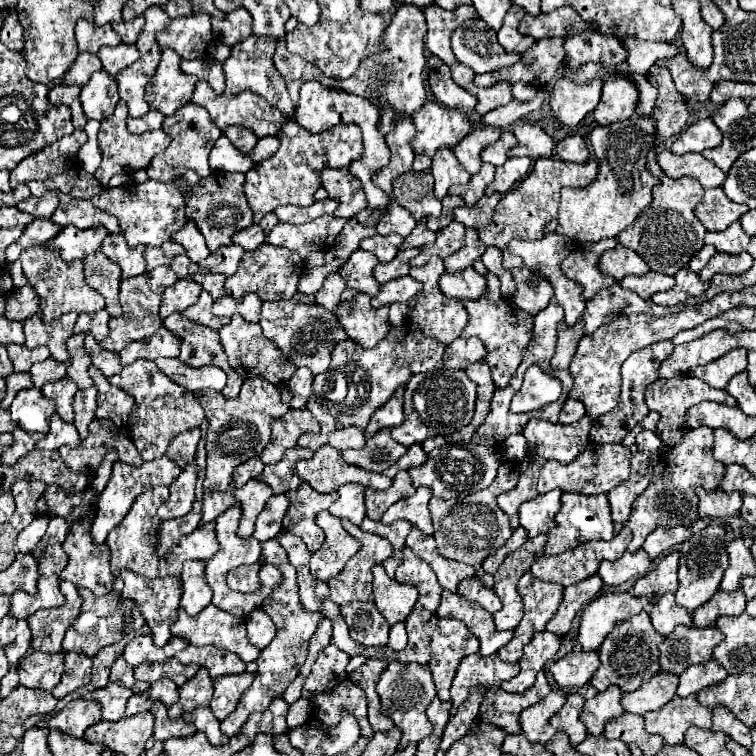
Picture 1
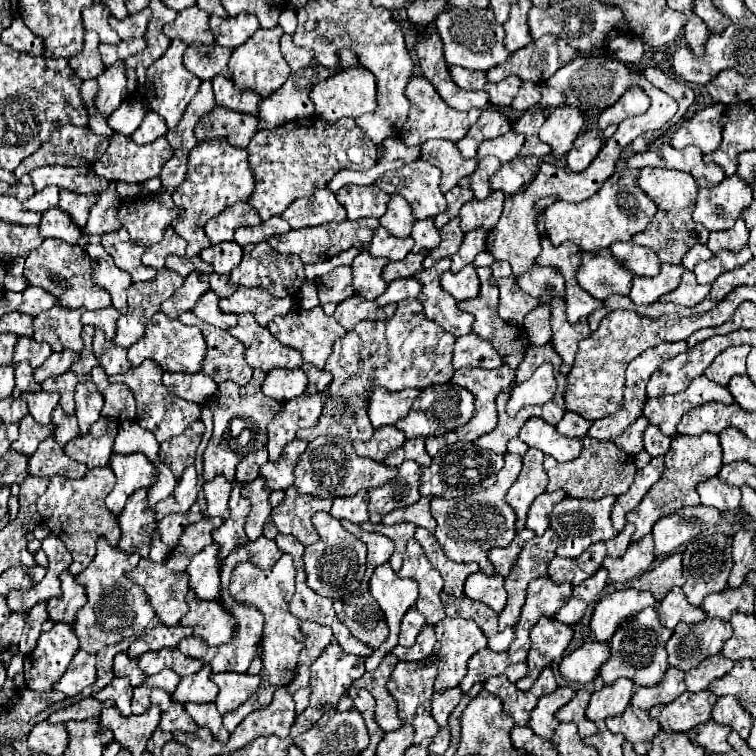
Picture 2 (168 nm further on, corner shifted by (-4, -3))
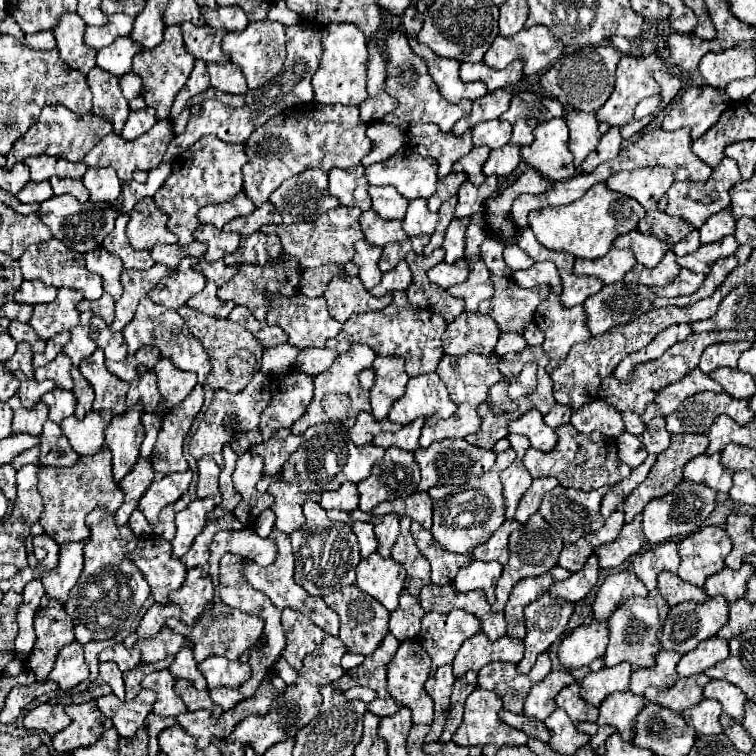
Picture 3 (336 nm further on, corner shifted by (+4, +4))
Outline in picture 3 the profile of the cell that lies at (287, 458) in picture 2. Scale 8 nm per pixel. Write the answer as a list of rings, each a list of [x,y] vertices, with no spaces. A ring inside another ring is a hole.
[[[280,429],[266,443],[252,445],[250,453],[264,459],[264,473],[262,473],[262,477],[274,477],[280,471],[280,467],[284,465],[284,461],[288,457],[288,453],[284,451],[284,441],[290,435],[292,435],[290,429]]]

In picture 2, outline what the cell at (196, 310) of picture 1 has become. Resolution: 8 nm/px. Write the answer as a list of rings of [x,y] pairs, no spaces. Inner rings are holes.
[[[208,290],[200,298],[200,302],[192,308],[192,312],[200,320],[204,320],[204,322],[208,322],[212,326],[218,326],[218,328],[232,328],[232,326],[236,326],[236,320],[238,320],[236,314],[226,314],[226,312],[222,312],[218,308],[218,296],[212,290]]]

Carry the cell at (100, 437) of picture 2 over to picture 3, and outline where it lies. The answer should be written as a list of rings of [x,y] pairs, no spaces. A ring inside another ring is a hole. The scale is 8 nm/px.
[[[108,409],[88,411],[84,419],[76,419],[74,415],[62,421],[62,431],[68,437],[72,449],[80,455],[96,455],[104,445],[104,431],[112,421],[112,413]]]

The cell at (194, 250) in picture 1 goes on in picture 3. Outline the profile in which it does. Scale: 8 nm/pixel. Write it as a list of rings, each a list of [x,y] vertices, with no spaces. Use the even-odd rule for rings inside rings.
[[[212,135],[196,141],[176,159],[172,175],[156,191],[154,203],[168,215],[168,229],[178,237],[178,245],[184,247],[194,241],[192,233],[200,227],[200,221],[196,217],[200,207],[228,203],[242,191],[242,167],[246,163],[248,155],[244,153],[244,145],[224,143]]]

